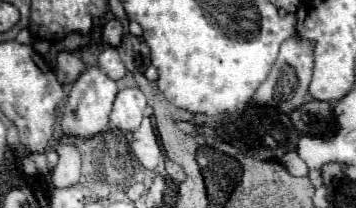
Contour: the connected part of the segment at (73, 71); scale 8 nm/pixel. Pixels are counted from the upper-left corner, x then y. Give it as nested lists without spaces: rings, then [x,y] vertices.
[[[59,53],[55,75],[57,75],[59,83],[63,83],[63,85],[75,83],[75,79],[83,71],[83,67],[85,67],[85,63],[81,59],[77,59],[73,53]]]

